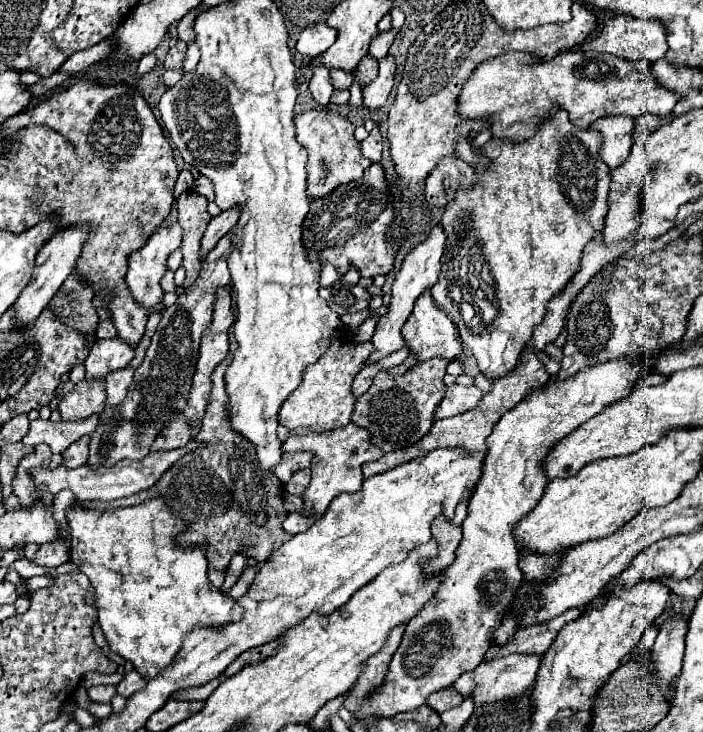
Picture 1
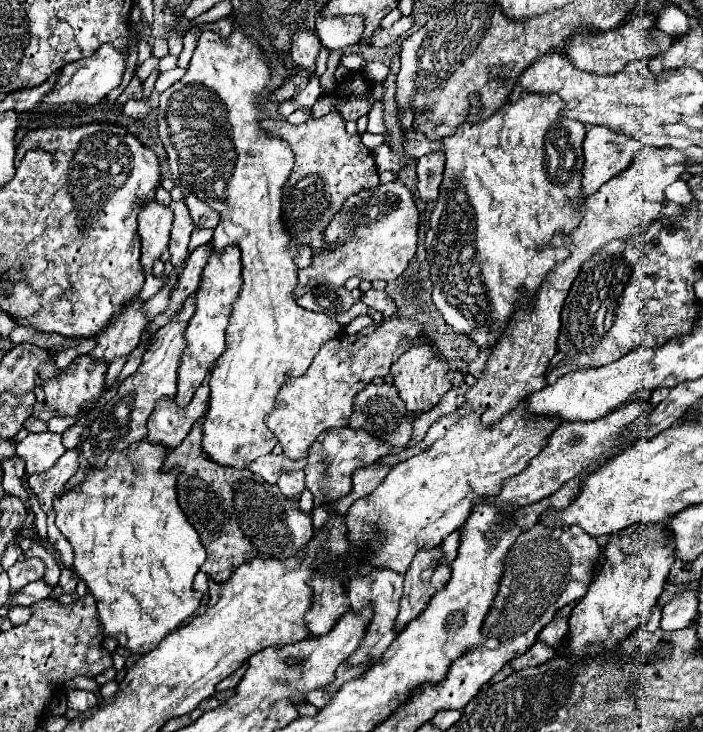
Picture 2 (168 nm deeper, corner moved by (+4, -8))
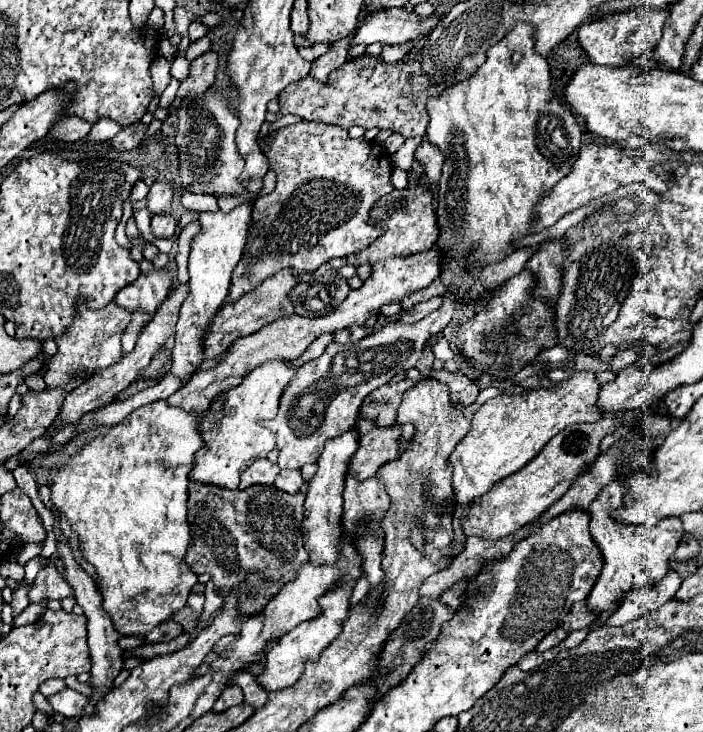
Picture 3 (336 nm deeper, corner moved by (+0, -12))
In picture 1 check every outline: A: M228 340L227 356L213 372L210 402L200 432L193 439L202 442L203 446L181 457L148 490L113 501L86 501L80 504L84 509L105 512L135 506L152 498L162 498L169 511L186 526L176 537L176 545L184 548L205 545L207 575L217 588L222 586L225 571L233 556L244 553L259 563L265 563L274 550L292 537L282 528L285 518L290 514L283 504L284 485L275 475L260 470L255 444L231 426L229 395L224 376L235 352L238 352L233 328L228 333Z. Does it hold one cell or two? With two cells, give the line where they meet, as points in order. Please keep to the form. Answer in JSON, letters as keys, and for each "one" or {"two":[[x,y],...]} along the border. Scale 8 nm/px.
{"A":"one"}

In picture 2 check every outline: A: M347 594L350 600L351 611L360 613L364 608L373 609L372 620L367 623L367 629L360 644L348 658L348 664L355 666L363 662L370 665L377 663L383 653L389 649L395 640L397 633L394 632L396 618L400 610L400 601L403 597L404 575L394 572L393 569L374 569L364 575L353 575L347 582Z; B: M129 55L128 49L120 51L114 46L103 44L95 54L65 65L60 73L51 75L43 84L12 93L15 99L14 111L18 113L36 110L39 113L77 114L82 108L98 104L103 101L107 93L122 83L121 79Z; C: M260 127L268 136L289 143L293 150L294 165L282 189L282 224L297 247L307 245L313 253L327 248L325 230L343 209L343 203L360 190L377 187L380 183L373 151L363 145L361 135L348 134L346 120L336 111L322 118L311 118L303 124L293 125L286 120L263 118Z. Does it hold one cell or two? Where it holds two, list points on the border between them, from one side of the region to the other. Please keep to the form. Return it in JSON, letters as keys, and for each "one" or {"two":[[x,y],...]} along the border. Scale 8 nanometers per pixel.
{"A":"one","B":{"two":[[60,73],[48,91],[35,109]]},"C":"one"}

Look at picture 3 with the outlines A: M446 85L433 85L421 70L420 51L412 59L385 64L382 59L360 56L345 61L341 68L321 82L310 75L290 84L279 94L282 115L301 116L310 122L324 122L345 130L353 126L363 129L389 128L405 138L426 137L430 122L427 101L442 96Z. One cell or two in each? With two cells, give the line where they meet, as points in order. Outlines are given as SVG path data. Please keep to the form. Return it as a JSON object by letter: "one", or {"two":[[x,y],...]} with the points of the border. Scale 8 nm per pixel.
{"A":"one"}

